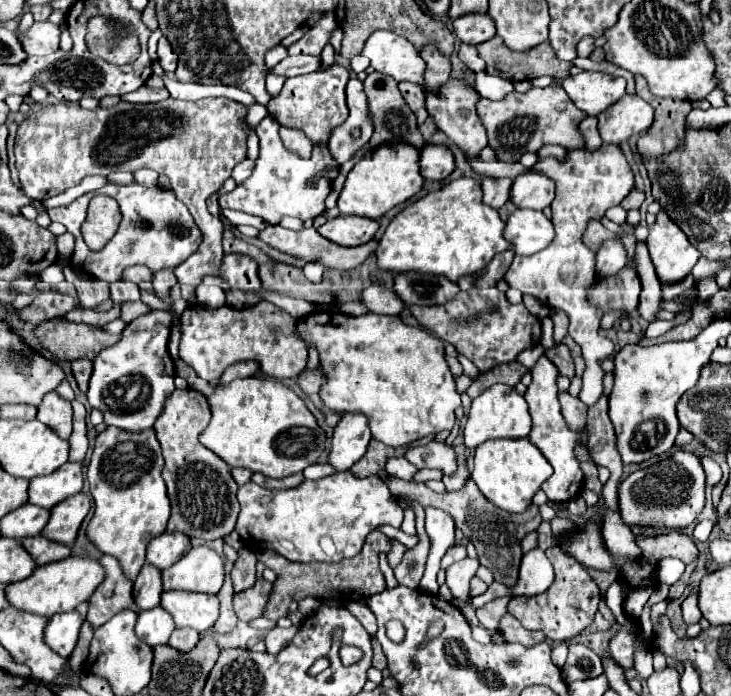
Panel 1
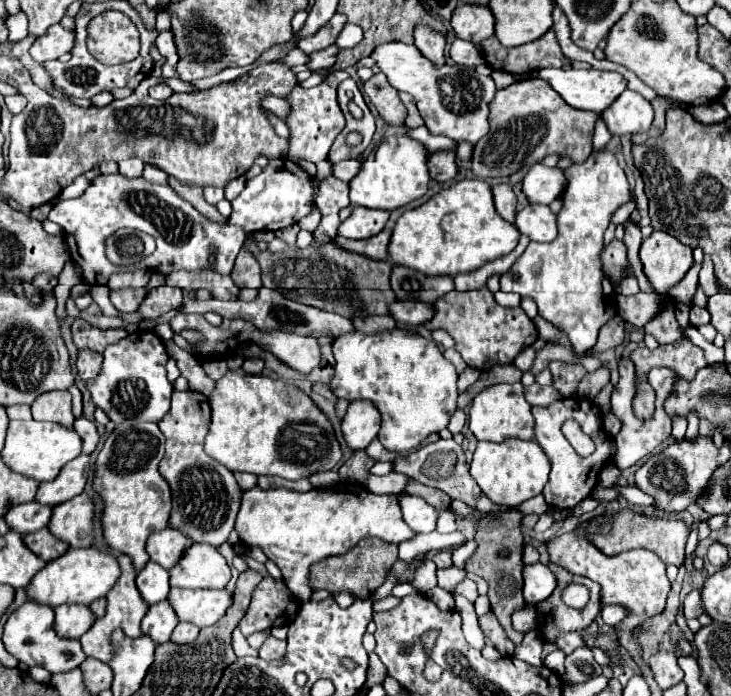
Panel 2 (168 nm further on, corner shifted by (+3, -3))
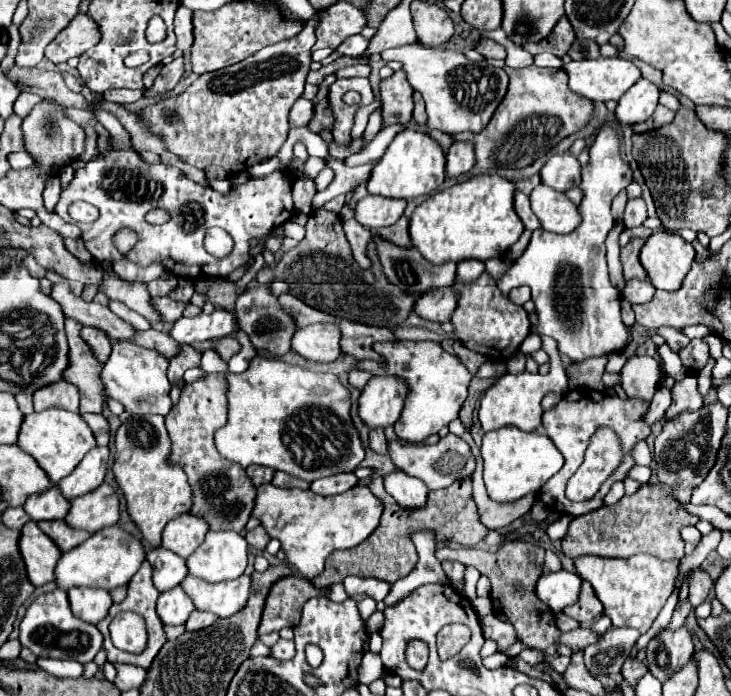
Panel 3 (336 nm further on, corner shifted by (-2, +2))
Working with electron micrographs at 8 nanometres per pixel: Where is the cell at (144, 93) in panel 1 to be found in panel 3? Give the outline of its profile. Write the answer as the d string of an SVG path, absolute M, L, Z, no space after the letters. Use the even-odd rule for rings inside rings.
M184 58L172 60L170 64L166 64L166 66L162 68L162 72L160 72L160 76L156 78L154 86L146 90L146 96L152 96L152 98L154 98L154 96L162 96L162 94L174 90L174 86L180 82L182 74L184 74Z

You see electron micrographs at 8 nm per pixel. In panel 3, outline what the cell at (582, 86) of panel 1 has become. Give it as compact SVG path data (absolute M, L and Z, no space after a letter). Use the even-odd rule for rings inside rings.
M614 56L614 58L596 58L564 64L564 70L570 78L570 88L588 98L588 100L620 100L626 90L636 84L642 74L632 60Z

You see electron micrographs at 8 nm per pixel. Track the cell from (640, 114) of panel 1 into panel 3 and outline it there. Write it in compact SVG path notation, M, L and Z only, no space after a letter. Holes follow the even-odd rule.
M640 78L620 100L616 108L616 118L620 124L636 124L648 120L658 106L660 90L656 84Z

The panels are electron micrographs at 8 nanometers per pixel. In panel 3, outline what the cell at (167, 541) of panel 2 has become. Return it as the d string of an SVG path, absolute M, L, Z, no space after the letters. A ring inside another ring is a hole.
M184 514L168 522L162 534L162 546L174 554L188 558L202 542L208 532L208 522L194 514Z

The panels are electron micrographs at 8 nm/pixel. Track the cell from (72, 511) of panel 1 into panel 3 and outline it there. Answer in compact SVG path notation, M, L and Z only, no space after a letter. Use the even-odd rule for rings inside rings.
M102 484L100 488L74 498L72 508L66 516L68 526L82 528L90 534L106 526L114 526L118 520L120 520L120 500L110 484Z

